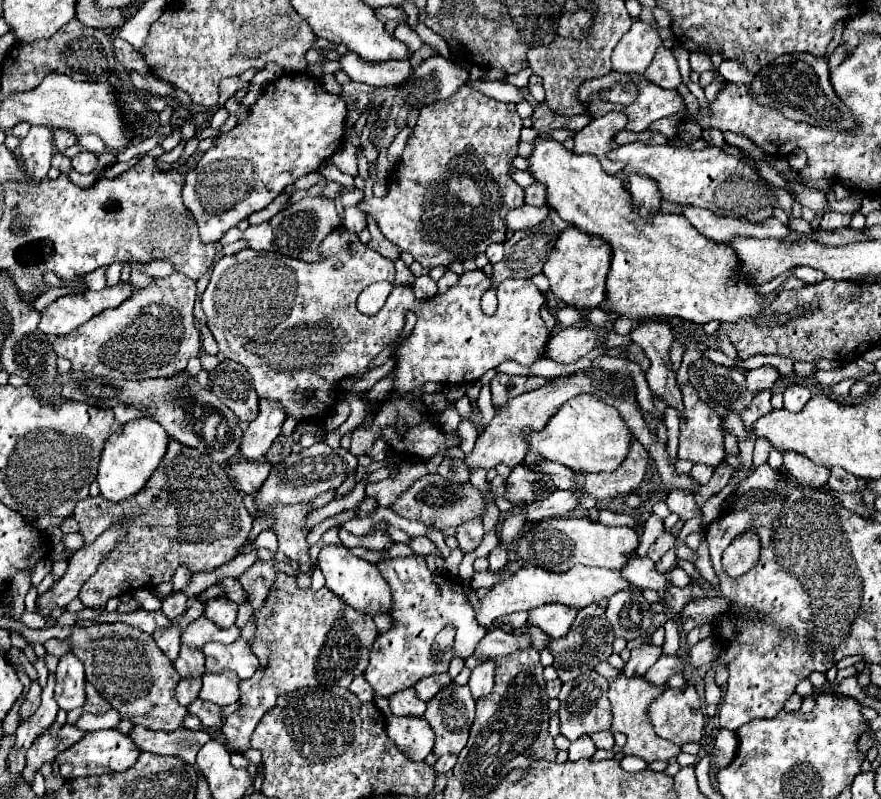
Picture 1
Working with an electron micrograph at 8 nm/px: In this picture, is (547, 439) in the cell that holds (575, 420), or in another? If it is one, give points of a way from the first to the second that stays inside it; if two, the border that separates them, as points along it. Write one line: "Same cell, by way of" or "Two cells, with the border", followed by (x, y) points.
Same cell, by way of (558, 430)

